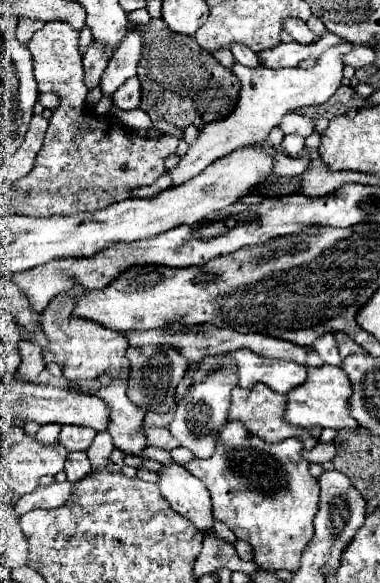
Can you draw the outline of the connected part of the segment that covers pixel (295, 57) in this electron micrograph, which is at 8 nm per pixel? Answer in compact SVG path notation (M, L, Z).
M322 34L320 40L310 46L302 46L298 42L290 42L290 44L280 42L278 46L268 48L266 52L258 52L258 58L260 58L260 64L266 68L294 68L306 58L312 58L312 56L318 58L326 48L338 42L340 38L334 34Z

